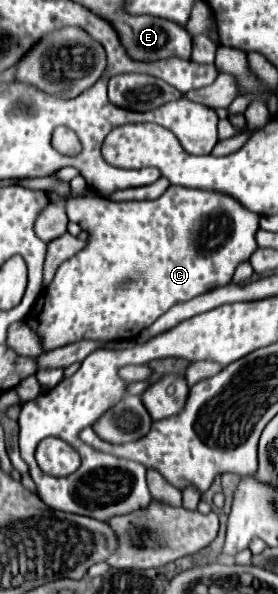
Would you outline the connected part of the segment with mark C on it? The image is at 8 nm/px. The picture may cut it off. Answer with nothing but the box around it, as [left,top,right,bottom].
[26,185,260,351]

